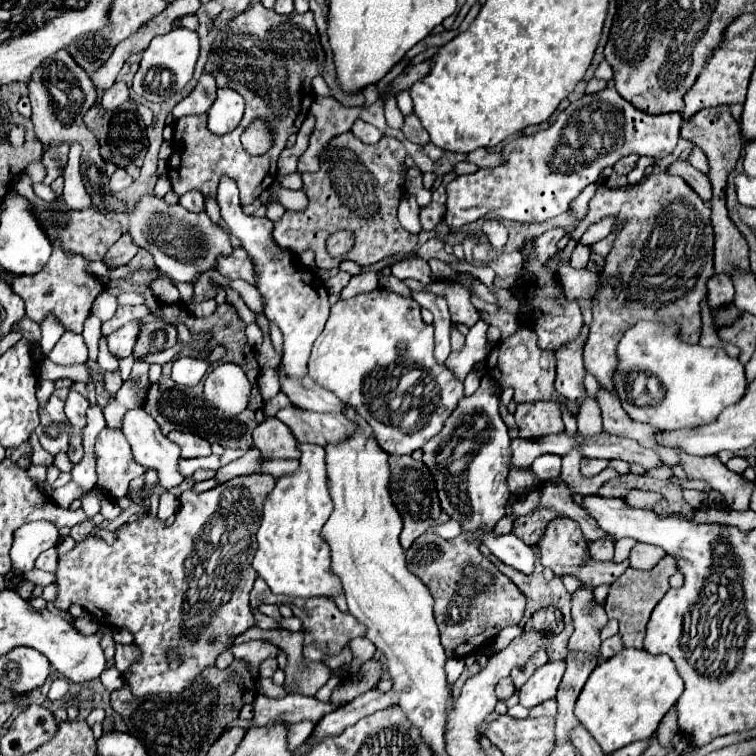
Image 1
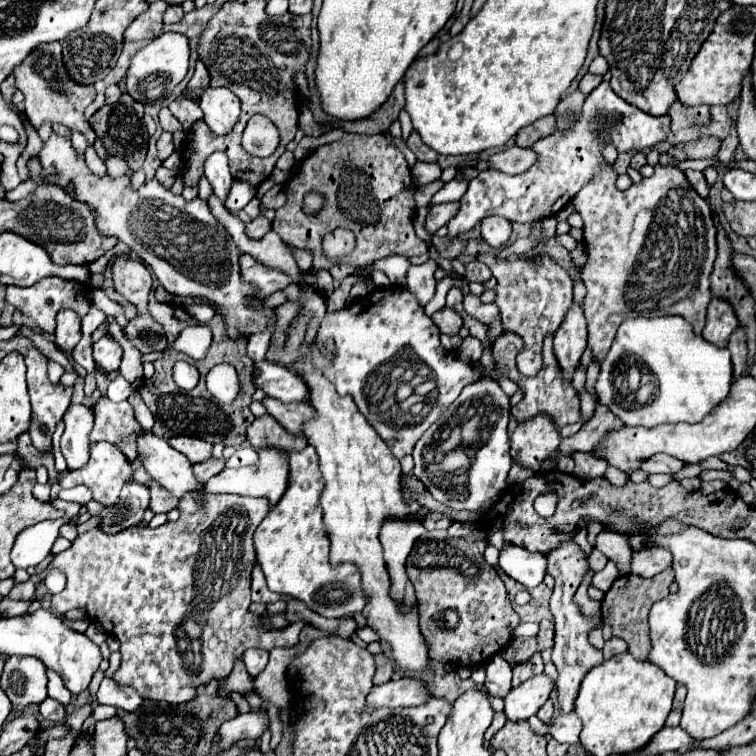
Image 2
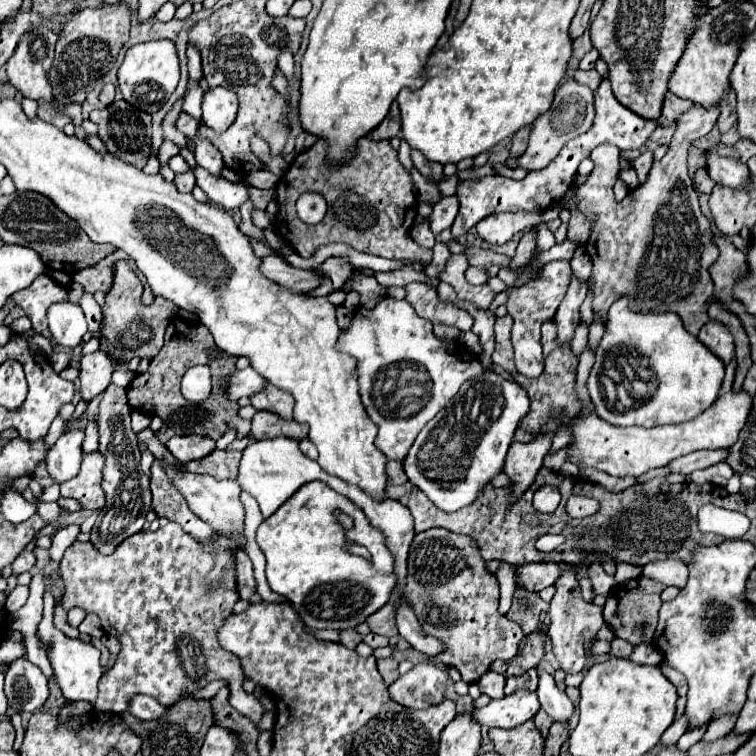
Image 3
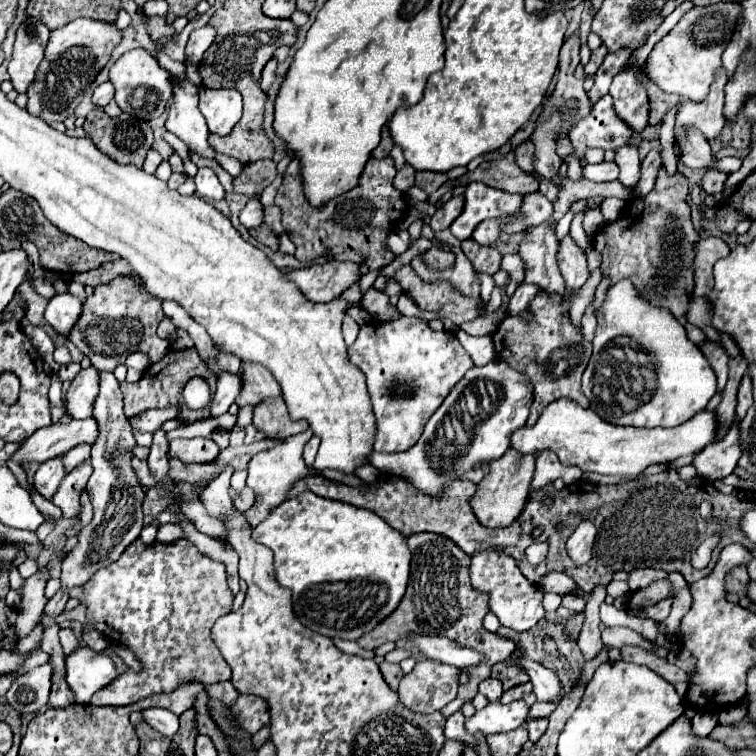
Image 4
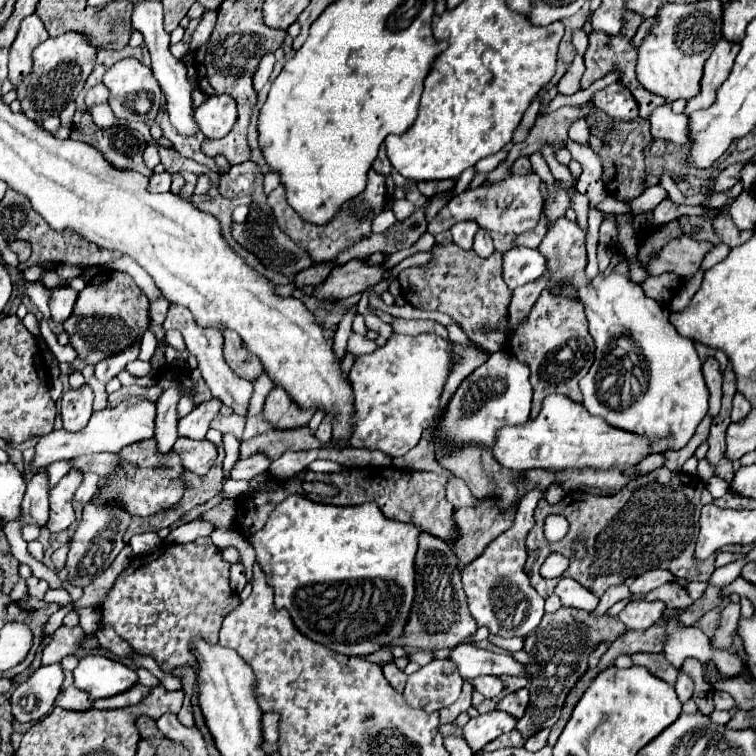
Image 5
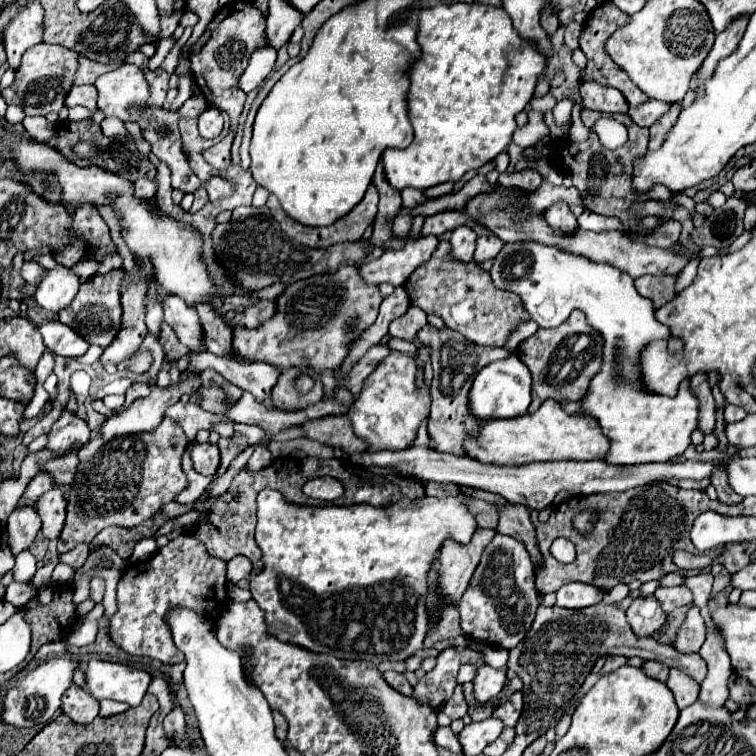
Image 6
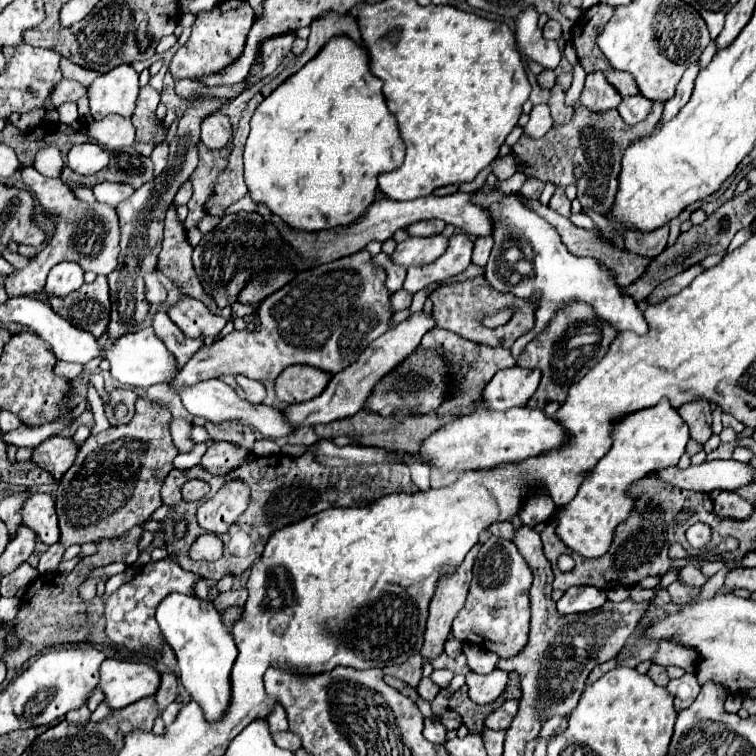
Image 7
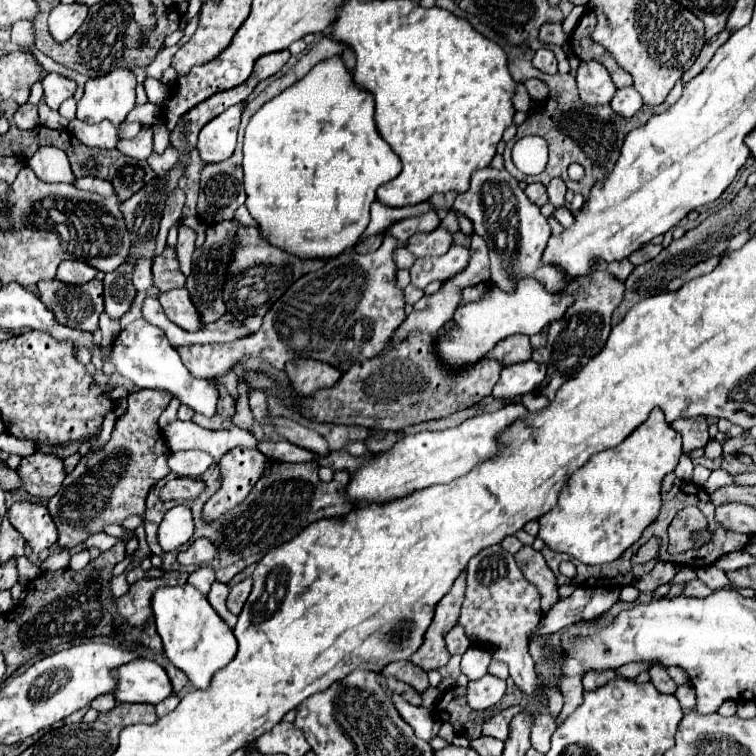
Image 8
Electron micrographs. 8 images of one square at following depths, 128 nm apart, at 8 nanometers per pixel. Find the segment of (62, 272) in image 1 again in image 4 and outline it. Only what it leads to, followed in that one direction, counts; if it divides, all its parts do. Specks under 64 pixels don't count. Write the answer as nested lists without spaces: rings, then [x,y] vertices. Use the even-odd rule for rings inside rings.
[[[24,282],[18,290],[20,290],[22,298],[28,302],[28,308],[26,308],[26,318],[28,318],[32,324],[38,324],[38,322],[42,320],[42,316],[44,316],[44,308],[46,308],[48,300],[40,298],[40,296],[38,296],[38,294],[30,288],[30,284],[28,284],[28,282]]]

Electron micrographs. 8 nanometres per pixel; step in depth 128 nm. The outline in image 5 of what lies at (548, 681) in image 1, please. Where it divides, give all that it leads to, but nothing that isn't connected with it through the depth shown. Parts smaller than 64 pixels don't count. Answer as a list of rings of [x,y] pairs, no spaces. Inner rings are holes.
[[[494,710],[494,712],[472,718],[462,728],[462,736],[472,748],[472,752],[480,752],[488,742],[492,742],[504,732],[510,732],[514,726],[516,726],[516,720],[510,714],[502,710]]]

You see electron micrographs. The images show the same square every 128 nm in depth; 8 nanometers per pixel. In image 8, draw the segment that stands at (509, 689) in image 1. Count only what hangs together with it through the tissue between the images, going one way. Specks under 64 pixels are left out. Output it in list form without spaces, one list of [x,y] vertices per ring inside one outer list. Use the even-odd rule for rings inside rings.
[[[486,674],[480,680],[468,682],[468,706],[472,710],[486,710],[500,702],[500,698],[504,696],[504,690],[506,690],[504,680]]]

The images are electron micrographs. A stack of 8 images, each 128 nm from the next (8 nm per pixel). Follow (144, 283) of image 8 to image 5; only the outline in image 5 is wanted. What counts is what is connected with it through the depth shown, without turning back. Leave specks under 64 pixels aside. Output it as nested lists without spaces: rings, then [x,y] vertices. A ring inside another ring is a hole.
[[[170,304],[168,316],[164,320],[164,329],[165,331],[174,329],[182,332],[186,348],[188,348],[190,354],[194,354],[198,358],[198,368],[202,372],[202,378],[210,386],[214,398],[220,398],[222,404],[226,404],[226,406],[230,406],[234,410],[234,414],[246,416],[248,414],[248,402],[250,402],[250,396],[252,396],[252,384],[246,384],[246,380],[236,376],[232,372],[232,368],[226,364],[224,356],[222,356],[222,336],[220,336],[220,332],[216,328],[198,326],[194,316],[188,312],[188,308],[184,308],[180,304]]]

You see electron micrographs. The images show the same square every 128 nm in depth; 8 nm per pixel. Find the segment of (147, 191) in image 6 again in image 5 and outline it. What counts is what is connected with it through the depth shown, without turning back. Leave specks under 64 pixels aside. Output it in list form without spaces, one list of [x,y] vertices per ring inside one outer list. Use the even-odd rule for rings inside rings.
[[[168,172],[154,174],[148,182],[148,190],[150,192],[170,192],[170,182],[172,182],[172,176]]]

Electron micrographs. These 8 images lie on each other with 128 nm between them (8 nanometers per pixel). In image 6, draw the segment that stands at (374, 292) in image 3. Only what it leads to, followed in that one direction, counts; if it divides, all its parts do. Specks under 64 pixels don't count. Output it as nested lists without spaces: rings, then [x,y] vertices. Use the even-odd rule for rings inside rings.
[[[426,324],[420,332],[418,338],[426,342],[426,346],[432,350],[432,368],[434,368],[434,378],[430,386],[432,394],[432,410],[428,418],[428,434],[436,442],[436,450],[440,452],[450,452],[456,456],[466,454],[462,448],[464,436],[476,434],[478,432],[478,420],[472,416],[468,408],[468,390],[476,378],[476,374],[490,362],[506,358],[510,352],[506,348],[488,348],[488,346],[478,346],[460,332],[454,332],[450,328],[434,328]],[[506,504],[506,506],[498,506],[498,510],[500,510],[498,532],[520,540],[526,546],[536,570],[542,568],[544,560],[542,560],[542,554],[540,554],[540,548],[538,548],[536,530],[530,522],[528,508],[516,508],[516,504]]]

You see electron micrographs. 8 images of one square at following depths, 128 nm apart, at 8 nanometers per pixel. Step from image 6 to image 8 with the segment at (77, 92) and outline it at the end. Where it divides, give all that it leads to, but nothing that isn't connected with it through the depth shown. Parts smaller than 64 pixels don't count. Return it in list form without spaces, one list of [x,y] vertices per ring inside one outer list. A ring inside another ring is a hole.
[[[48,74],[42,80],[42,86],[44,86],[44,100],[50,106],[50,110],[58,110],[58,106],[66,98],[70,98],[76,90],[76,82],[60,74]]]

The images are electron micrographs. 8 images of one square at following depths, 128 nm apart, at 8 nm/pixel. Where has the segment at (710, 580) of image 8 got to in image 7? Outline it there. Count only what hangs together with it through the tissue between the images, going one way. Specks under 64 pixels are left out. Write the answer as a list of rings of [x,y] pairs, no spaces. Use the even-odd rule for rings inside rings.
[[[688,564],[680,570],[680,580],[684,580],[686,584],[692,584],[692,586],[704,586],[708,578],[700,572],[700,568],[696,568],[694,564]]]

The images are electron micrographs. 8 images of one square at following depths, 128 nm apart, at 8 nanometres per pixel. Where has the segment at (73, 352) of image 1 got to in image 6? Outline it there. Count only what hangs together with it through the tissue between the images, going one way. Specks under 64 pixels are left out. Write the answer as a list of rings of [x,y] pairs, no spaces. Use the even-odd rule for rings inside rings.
[[[56,266],[48,270],[46,278],[40,282],[34,300],[42,308],[50,312],[58,312],[60,308],[66,308],[74,300],[78,286],[80,286],[80,280],[72,268]]]

